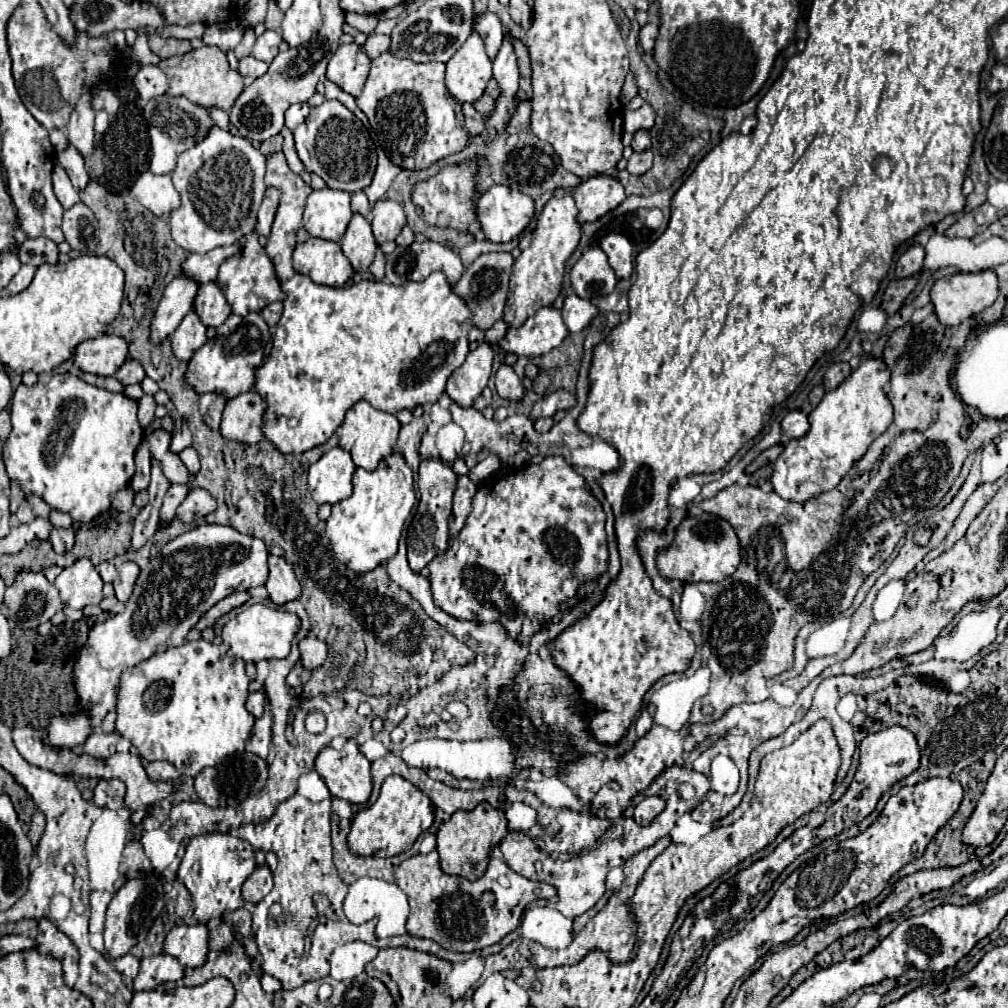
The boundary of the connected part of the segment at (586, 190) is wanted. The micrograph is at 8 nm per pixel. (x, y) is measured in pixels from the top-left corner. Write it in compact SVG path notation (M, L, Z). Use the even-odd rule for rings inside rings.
M599 174L599 176L591 176L589 180L579 184L573 190L573 200L579 208L577 220L581 224L585 224L585 222L593 222L593 220L601 218L603 214L607 214L609 210L617 208L625 200L625 190L617 178Z

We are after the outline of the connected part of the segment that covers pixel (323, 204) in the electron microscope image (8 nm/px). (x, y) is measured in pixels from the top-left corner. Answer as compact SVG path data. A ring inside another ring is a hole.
M313 190L303 210L303 226L311 236L339 242L351 220L349 194L341 190Z

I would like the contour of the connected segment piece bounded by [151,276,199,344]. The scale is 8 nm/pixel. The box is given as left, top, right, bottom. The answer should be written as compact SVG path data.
M177 276L163 292L163 300L151 320L151 342L161 344L181 324L183 316L193 308L199 284L187 276Z

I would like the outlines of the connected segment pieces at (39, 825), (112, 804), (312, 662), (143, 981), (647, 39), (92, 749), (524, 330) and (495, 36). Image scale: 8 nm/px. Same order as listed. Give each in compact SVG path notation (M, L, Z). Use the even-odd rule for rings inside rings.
M37 810L37 812L33 814L33 820L31 820L31 826L29 826L29 832L27 832L33 846L37 846L39 838L43 836L43 830L45 830L45 816Z
M117 778L99 780L99 784L95 788L95 794L93 794L93 802L101 808L121 810L121 808L125 808L123 796L125 796L125 784L121 780L117 780Z
M309 634L307 638L303 638L299 642L299 650L301 650L301 664L307 670L315 670L315 668L323 666L325 658L327 658L327 646L313 634Z
M169 954L141 958L139 974L133 980L133 990L153 990L161 982L175 982L183 978L183 966Z
M647 24L647 26L641 28L641 32L639 32L639 44L641 44L641 48L645 52L649 52L653 48L655 38L657 38L657 26L655 24Z
M95 730L83 744L83 752L93 756L93 758L109 758L115 754L115 746L117 742L121 740L119 732L111 732L111 734L105 734L101 730Z
M541 308L523 326L507 326L505 336L497 342L501 352L513 352L517 356L543 356L557 348L567 336L567 326L561 318L561 310Z
M491 12L475 14L473 32L477 32L483 38L487 56L491 60L495 60L495 56L497 56L497 52L501 48L501 42L503 42L503 24L501 24L501 20L495 14L491 14Z

